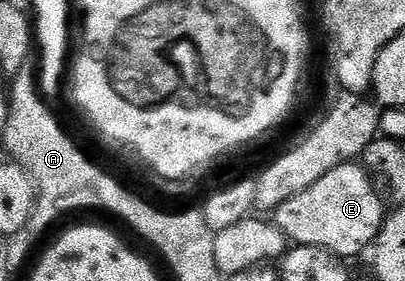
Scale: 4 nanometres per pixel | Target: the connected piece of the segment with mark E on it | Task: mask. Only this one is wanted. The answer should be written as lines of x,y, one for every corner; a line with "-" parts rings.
357,161
345,162
332,168
328,176
316,180
312,188
304,188
292,200
280,204
273,211
272,222
291,243
299,246
321,246
339,259
354,258
377,243
378,233
388,217
382,207
383,195
374,187
375,179
369,170

